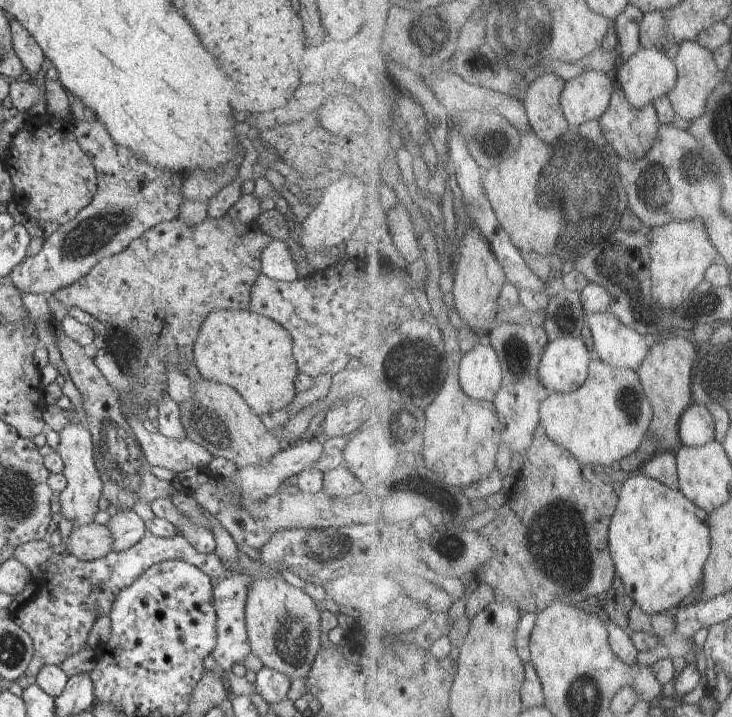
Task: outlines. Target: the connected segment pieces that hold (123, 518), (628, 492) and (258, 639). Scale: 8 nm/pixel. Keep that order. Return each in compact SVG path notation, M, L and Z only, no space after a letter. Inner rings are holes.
M131 509L130 511L118 511L106 525L113 534L113 550L125 551L133 547L145 534L148 533L146 524L140 516Z
M645 472L638 476L629 478L625 483L621 491L621 502L618 510L613 518L611 526L611 552L614 553L617 571L619 576L622 577L628 585L628 592L633 598L642 605L642 608L646 612L656 614L661 613L677 606L683 606L683 604L690 600L693 595L692 592L696 591L696 588L700 586L700 582L704 580L706 574L707 564L710 562L713 555L713 528L711 523L712 514L705 508L702 508L699 504L696 504L681 488L675 489L665 482L658 480L657 478L647 475Z
M267 570L265 574L261 575L259 579L252 578L251 585L249 586L249 594L247 595L247 603L245 606L245 627L247 628L247 635L249 636L249 643L251 644L252 653L258 656L258 658L263 662L264 667L275 670L284 676L287 676L291 682L294 680L300 680L300 678L307 678L307 674L310 672L311 666L315 661L315 656L317 652L322 647L320 643L320 612L316 607L314 600L302 589L293 587L290 583L281 579L280 576L274 574L271 576L270 572Z

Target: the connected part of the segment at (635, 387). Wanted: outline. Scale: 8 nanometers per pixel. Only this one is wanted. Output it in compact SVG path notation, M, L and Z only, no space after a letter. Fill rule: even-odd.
M596 357L591 364L591 375L589 382L582 388L579 388L577 391L571 393L554 392L550 395L549 399L545 400L542 407L542 416L542 425L547 428L547 433L550 435L550 438L553 438L555 441L558 441L560 444L566 446L566 448L569 448L584 464L600 463L601 465L605 465L610 468L610 466L612 466L612 464L616 464L616 462L620 462L620 464L622 464L622 460L626 457L632 456L643 447L647 437L652 434L651 428L653 422L655 421L655 406L653 405L651 398L648 396L647 388L645 387L641 374L637 370L616 368L615 366L608 364L606 361Z

